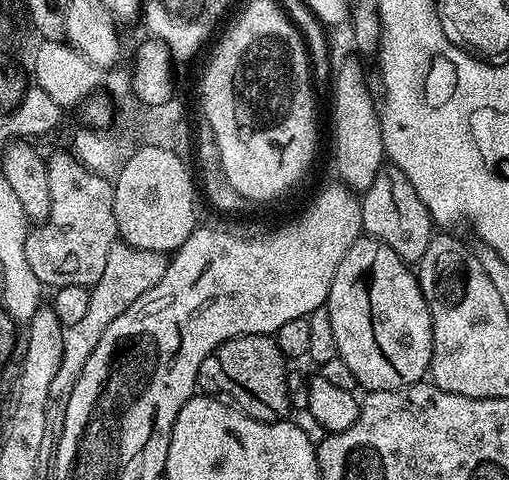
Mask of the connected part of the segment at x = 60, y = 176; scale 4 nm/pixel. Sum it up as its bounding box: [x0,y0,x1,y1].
[25,152,119,287]

